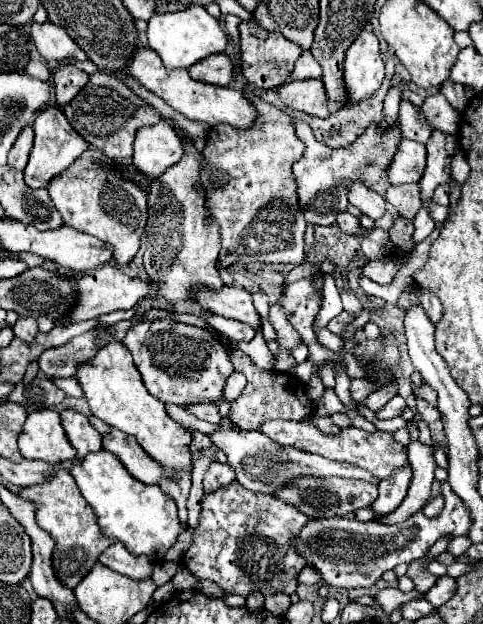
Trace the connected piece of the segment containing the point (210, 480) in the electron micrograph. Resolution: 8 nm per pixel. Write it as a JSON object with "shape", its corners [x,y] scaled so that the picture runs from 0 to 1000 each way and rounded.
{"shape":[[[441,740],[420,766],[420,785],[424,785],[424,792],[433,792],[433,788],[445,788],[449,782],[478,776],[482,769],[487,769],[487,756],[482,756],[482,750],[474,750],[474,744]]]}

